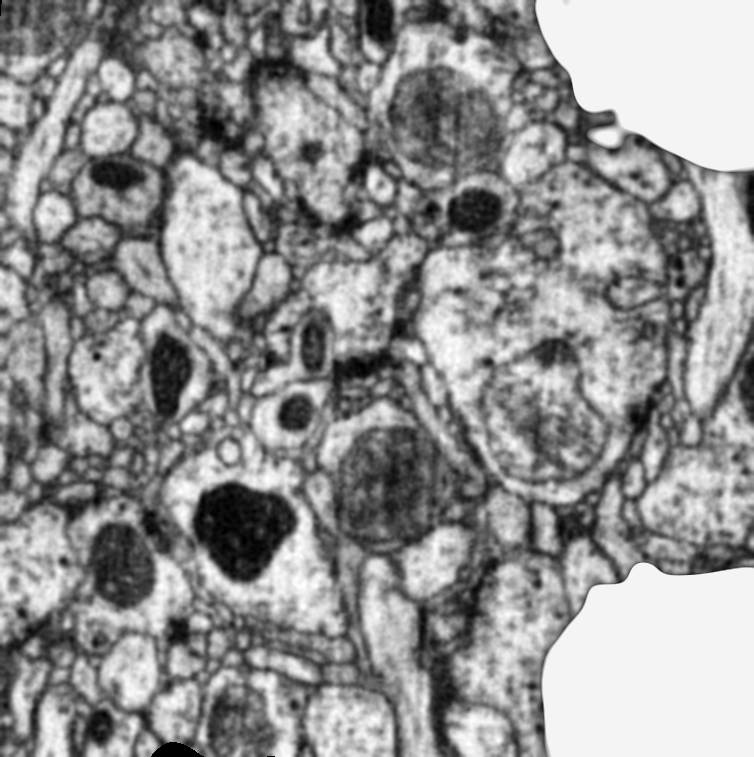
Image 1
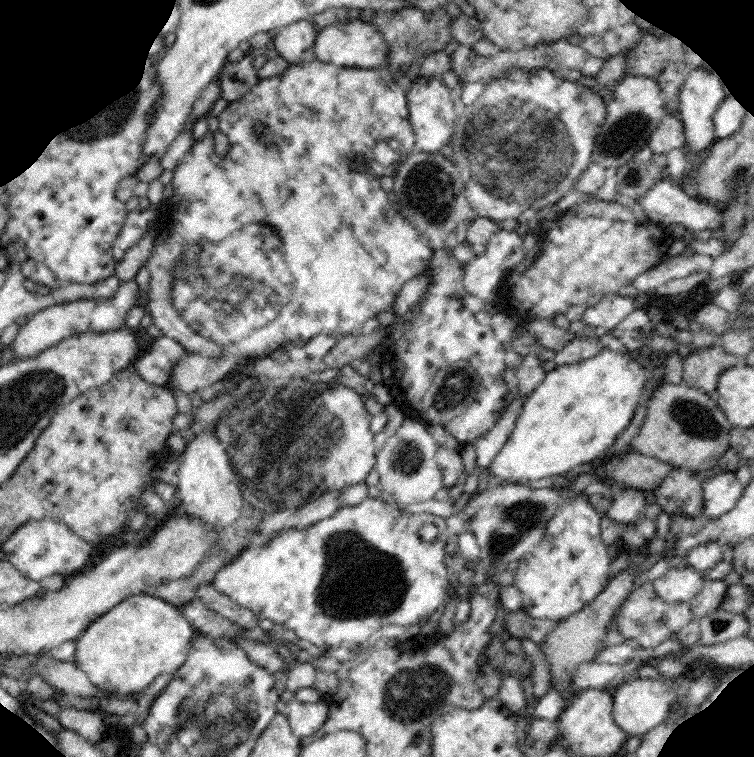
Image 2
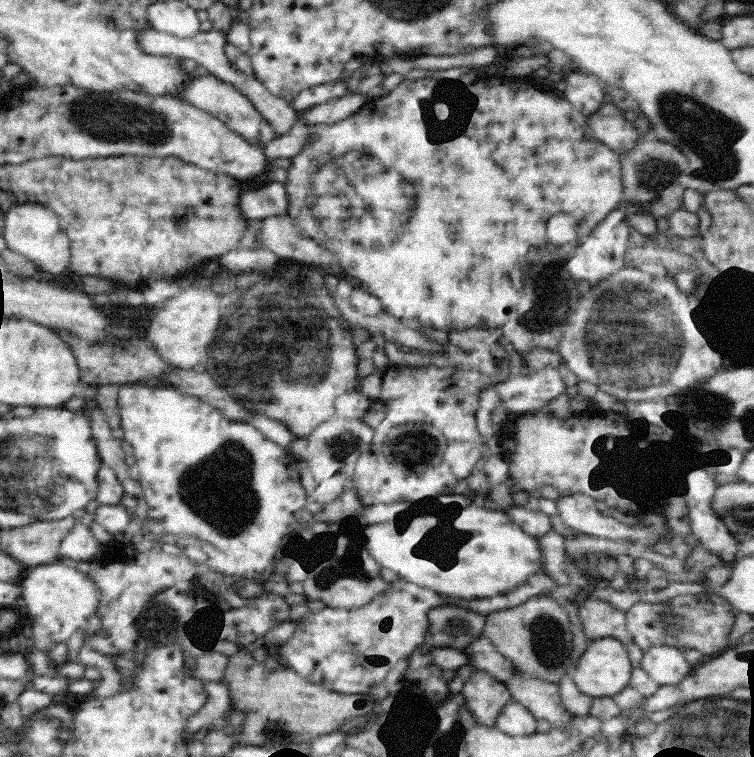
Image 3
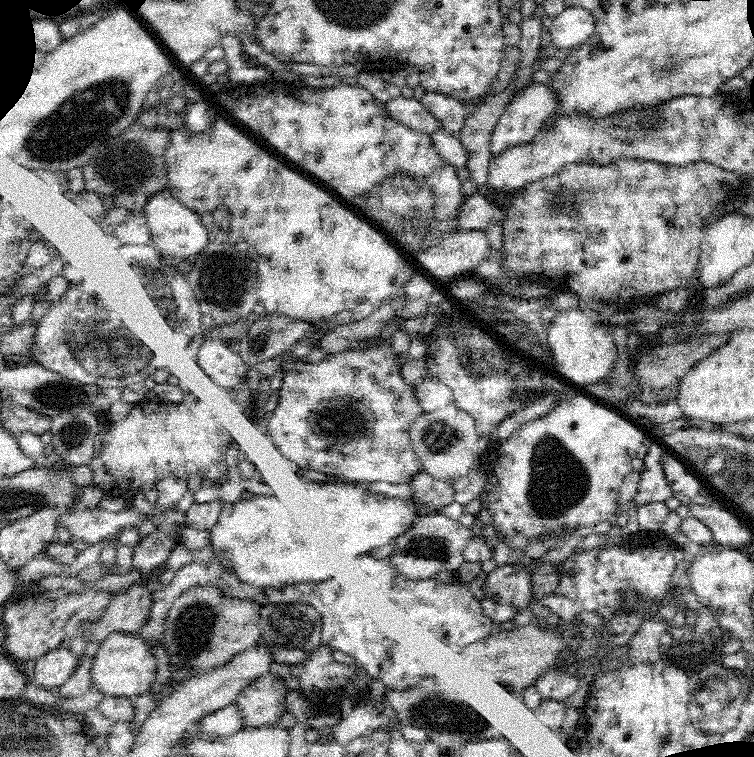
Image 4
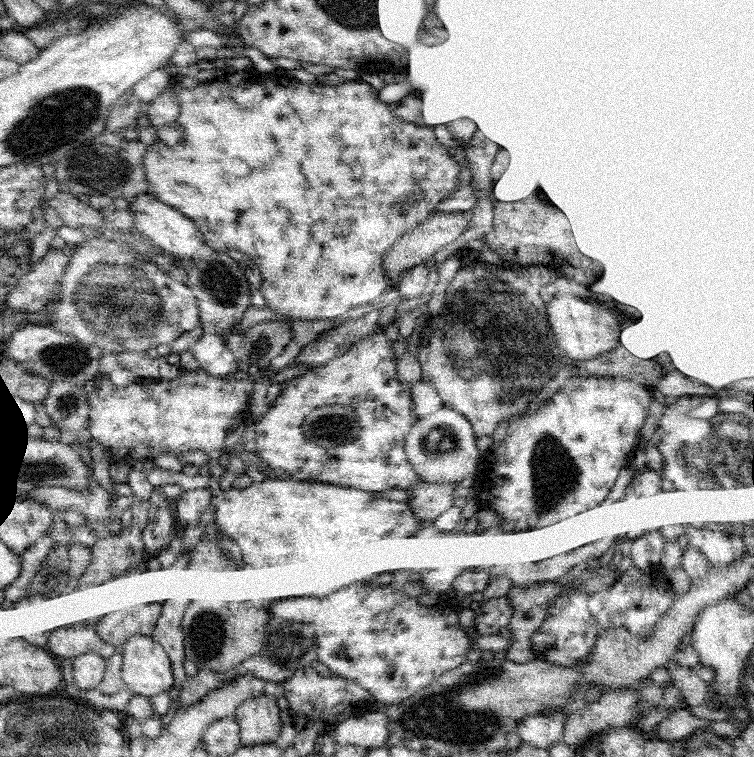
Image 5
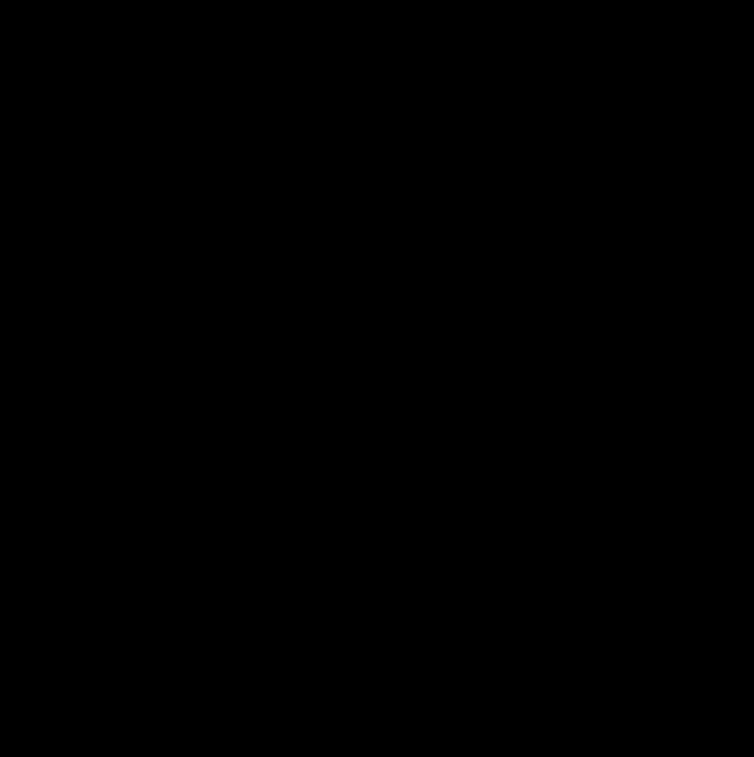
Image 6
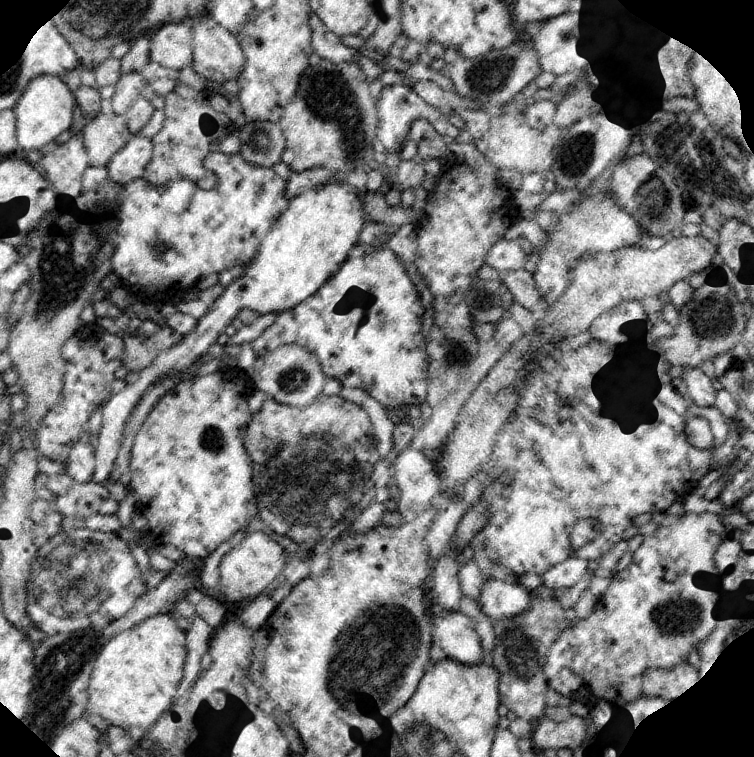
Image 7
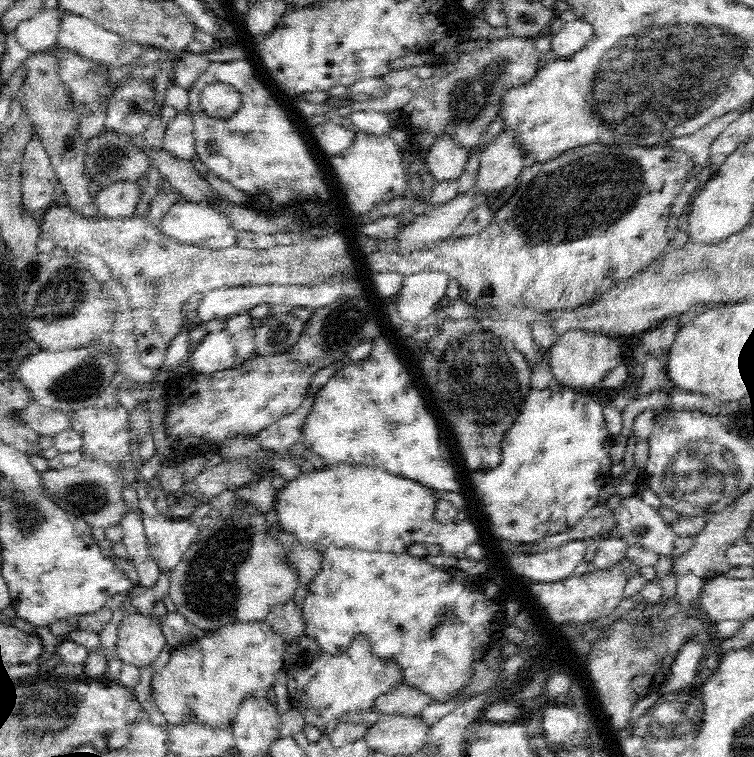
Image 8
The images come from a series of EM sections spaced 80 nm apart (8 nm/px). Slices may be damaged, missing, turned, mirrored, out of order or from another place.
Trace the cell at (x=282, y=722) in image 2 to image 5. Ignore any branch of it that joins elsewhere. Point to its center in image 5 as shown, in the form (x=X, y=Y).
(x=718, y=547)

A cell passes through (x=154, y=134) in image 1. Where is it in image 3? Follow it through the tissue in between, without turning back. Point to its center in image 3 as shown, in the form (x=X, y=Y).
(x=598, y=620)

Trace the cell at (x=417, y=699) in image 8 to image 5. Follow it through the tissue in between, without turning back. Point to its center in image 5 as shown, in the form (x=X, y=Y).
(x=370, y=728)

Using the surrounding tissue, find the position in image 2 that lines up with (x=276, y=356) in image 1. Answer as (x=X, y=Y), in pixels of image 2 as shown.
(x=463, y=435)

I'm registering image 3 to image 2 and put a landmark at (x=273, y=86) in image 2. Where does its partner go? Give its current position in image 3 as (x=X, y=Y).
(x=534, y=101)

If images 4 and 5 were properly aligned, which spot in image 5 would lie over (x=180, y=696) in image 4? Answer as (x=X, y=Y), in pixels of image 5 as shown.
(x=198, y=705)

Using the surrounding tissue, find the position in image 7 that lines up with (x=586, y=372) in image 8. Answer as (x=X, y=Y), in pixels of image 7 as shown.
(x=232, y=564)

